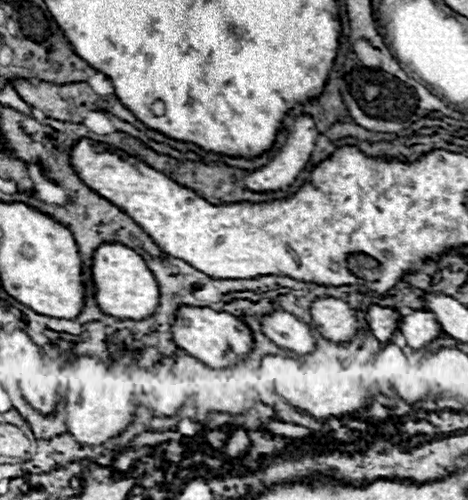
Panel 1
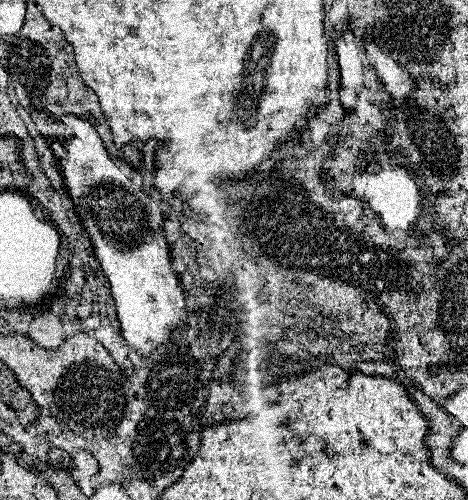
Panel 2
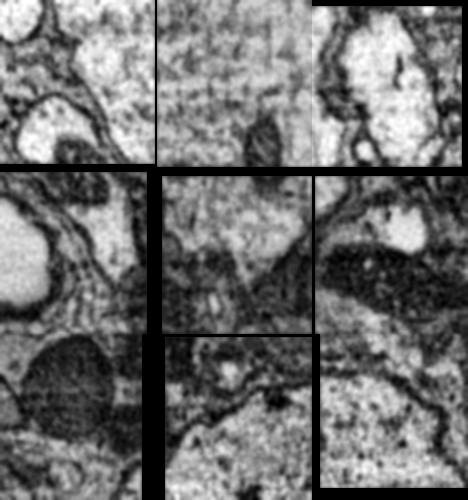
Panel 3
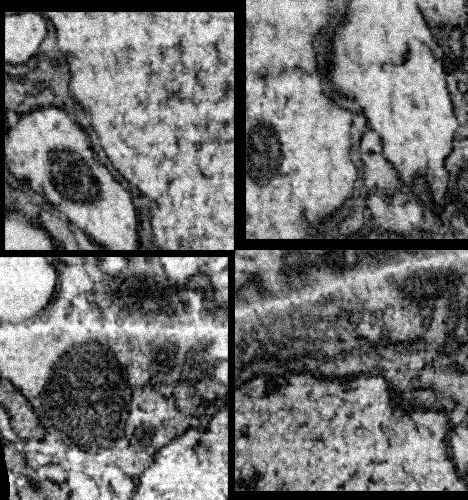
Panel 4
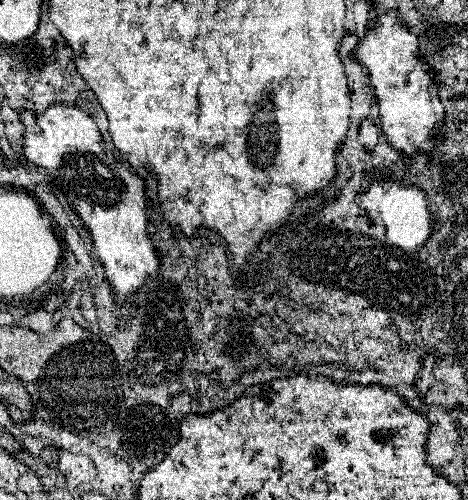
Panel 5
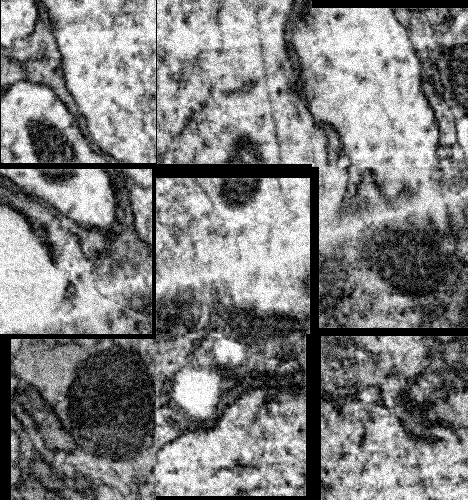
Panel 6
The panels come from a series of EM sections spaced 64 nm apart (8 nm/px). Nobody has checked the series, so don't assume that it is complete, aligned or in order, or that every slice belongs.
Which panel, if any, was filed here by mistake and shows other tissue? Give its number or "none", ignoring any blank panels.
1

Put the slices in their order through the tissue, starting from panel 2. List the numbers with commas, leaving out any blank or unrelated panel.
2, 5, 3, 4, 6

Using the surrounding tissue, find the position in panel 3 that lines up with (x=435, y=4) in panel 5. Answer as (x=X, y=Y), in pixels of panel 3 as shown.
(x=428, y=10)

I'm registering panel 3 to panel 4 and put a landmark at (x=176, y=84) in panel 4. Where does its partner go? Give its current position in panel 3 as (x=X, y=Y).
(x=180, y=71)

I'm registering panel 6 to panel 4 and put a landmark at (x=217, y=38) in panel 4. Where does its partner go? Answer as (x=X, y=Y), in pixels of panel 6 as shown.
(x=205, y=18)

